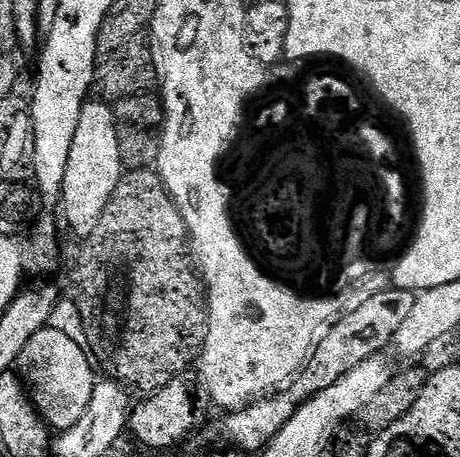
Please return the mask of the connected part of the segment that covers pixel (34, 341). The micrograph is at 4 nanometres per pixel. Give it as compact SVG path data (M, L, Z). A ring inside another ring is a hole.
M52 328L36 331L28 340L19 355L16 373L47 426L54 431L65 431L76 427L76 423L84 419L84 411L88 411L96 384L96 369L81 340L73 341L64 330Z

